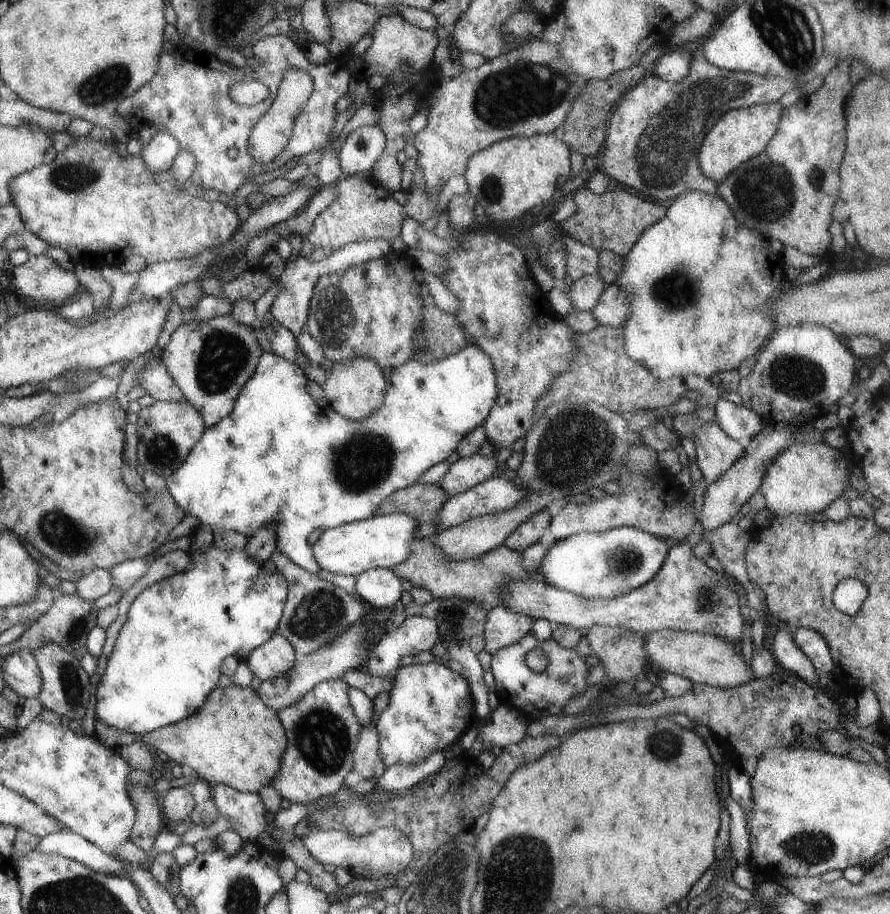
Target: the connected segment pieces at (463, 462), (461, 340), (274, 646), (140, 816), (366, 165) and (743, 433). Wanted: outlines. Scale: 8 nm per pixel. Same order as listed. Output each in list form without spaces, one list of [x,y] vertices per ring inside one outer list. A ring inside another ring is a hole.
[[[484,449],[465,458],[459,457],[447,468],[447,472],[437,482],[447,498],[465,492],[480,482],[498,473],[494,452]]]
[[[424,283],[419,284],[419,292],[423,300],[423,312],[421,324],[411,340],[411,359],[417,360],[419,364],[429,364],[456,353],[466,347],[468,342],[463,328],[455,322],[455,316],[441,312],[433,304]]]
[[[274,633],[253,649],[243,662],[252,674],[265,681],[289,672],[295,664],[294,659],[294,650],[288,640]]]
[[[132,770],[125,778],[125,788],[129,802],[135,812],[129,841],[135,848],[148,853],[155,836],[159,833],[161,813],[157,809],[157,799],[153,792],[154,778],[149,771]]]
[[[359,126],[347,135],[338,151],[342,175],[368,175],[371,166],[385,146],[383,132],[373,126]]]
[[[725,398],[717,399],[712,420],[732,439],[745,442],[763,430],[765,423],[753,410],[743,405],[735,405]]]

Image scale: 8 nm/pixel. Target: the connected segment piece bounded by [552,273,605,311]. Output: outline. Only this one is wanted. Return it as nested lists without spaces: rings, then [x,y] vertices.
[[[596,273],[574,280],[569,286],[564,286],[562,280],[552,279],[553,287],[563,292],[577,311],[591,310],[605,290],[603,280]]]

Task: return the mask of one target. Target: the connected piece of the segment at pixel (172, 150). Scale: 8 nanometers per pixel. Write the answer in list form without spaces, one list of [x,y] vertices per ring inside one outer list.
[[[157,132],[151,142],[142,146],[139,156],[143,160],[143,166],[147,172],[157,174],[163,170],[169,170],[173,158],[179,150],[179,144],[165,132]]]

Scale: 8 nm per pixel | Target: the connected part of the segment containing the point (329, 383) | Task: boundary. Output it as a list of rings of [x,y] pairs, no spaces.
[[[355,356],[343,364],[332,364],[331,370],[325,373],[325,380],[320,387],[327,406],[338,415],[349,420],[361,420],[381,406],[381,401],[385,396],[386,381],[383,379],[381,369],[373,360]]]

